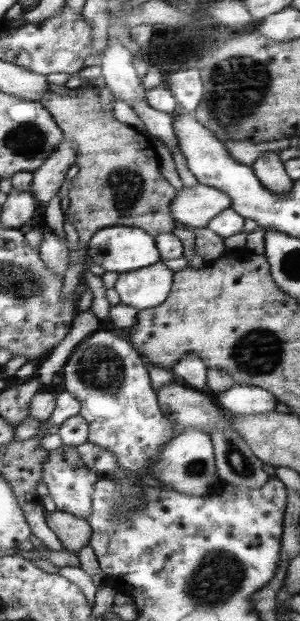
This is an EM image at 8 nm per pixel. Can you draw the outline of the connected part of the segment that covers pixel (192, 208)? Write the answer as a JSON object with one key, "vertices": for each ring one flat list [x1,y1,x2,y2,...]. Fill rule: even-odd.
{"vertices":[[197,184,191,188,183,187,177,196,173,197,173,202,170,204,170,211,172,212,172,219,177,220,186,228,203,228,222,210,230,208,231,199,227,194,215,188]]}

